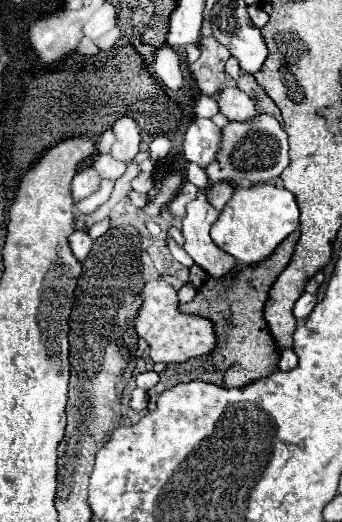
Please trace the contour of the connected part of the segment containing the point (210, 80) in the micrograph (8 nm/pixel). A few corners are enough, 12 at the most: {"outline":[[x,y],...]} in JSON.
{"outline":[[213,36],[201,40],[201,56],[189,66],[207,96],[225,84],[227,48]]}

